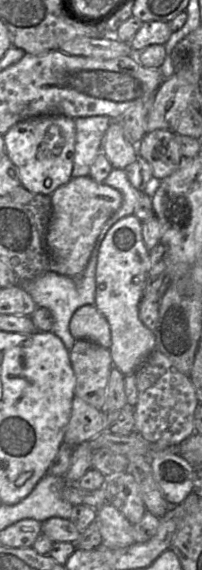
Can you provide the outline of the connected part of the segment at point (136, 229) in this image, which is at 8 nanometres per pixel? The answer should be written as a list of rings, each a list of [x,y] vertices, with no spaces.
[[[134,215],[116,222],[99,247],[96,268],[95,306],[107,319],[111,330],[113,366],[124,375],[135,374],[143,361],[156,350],[156,336],[139,318],[139,305],[144,296],[150,268],[150,253],[142,236],[142,222]]]

